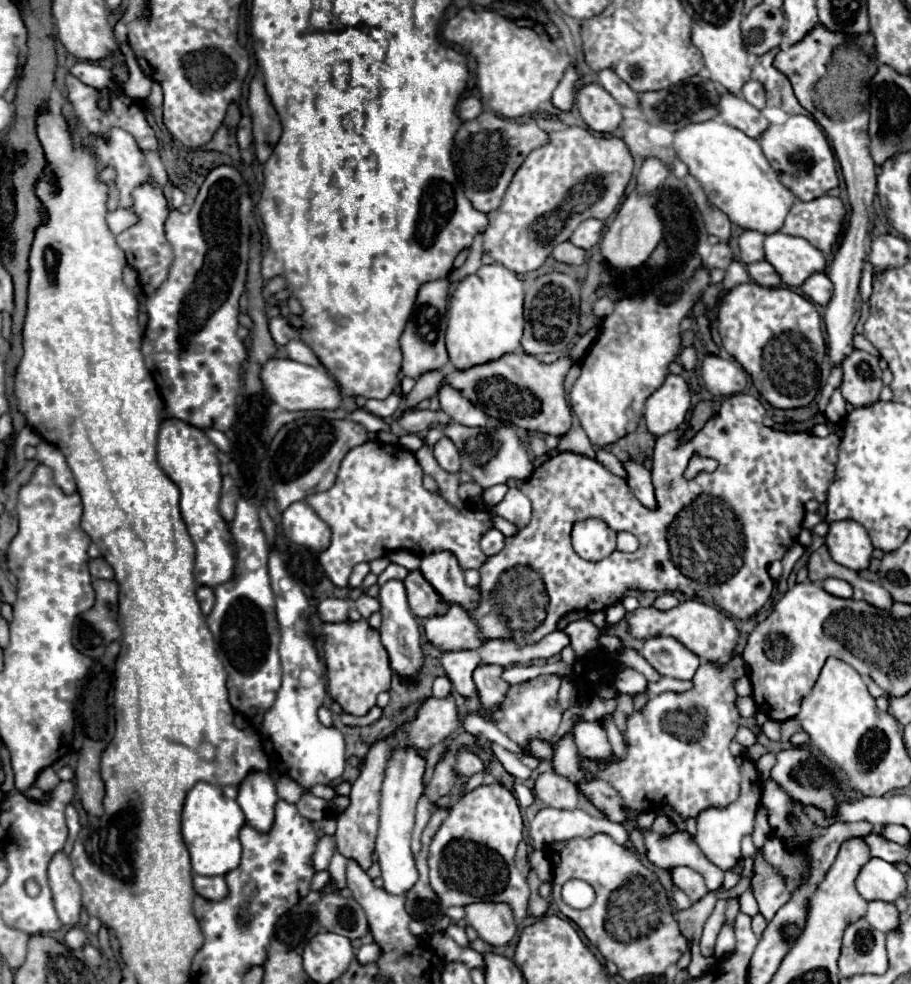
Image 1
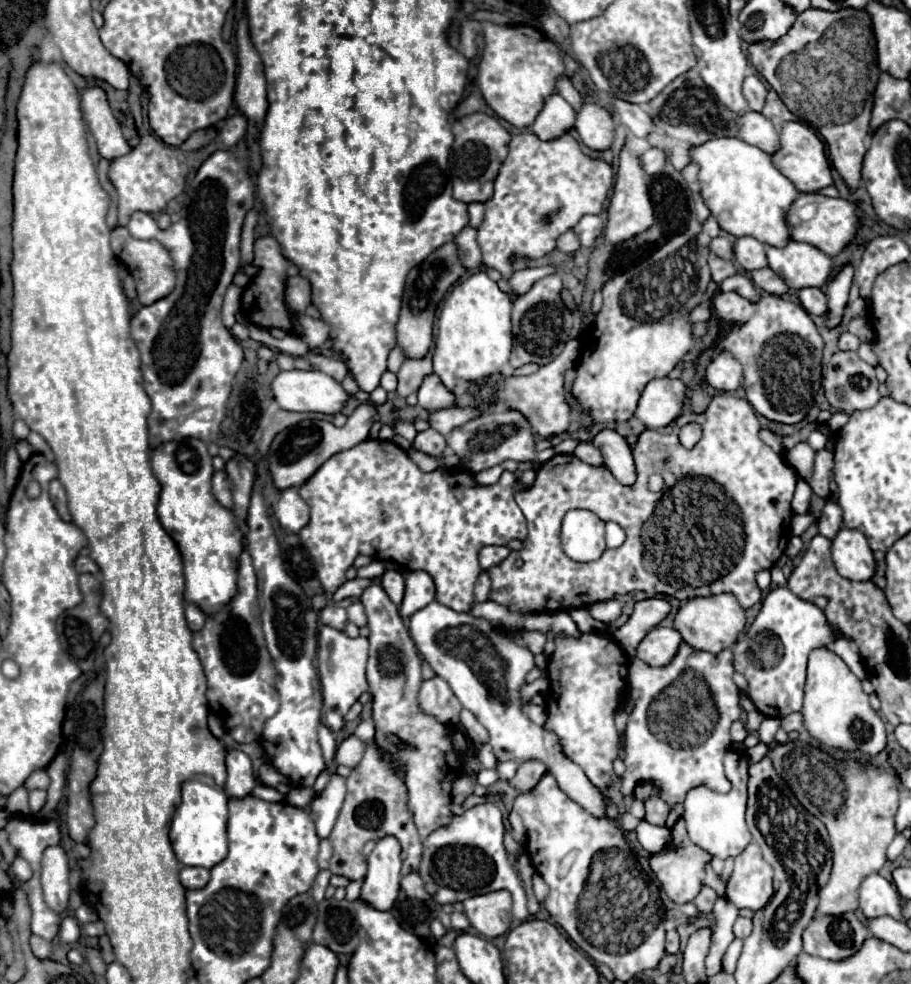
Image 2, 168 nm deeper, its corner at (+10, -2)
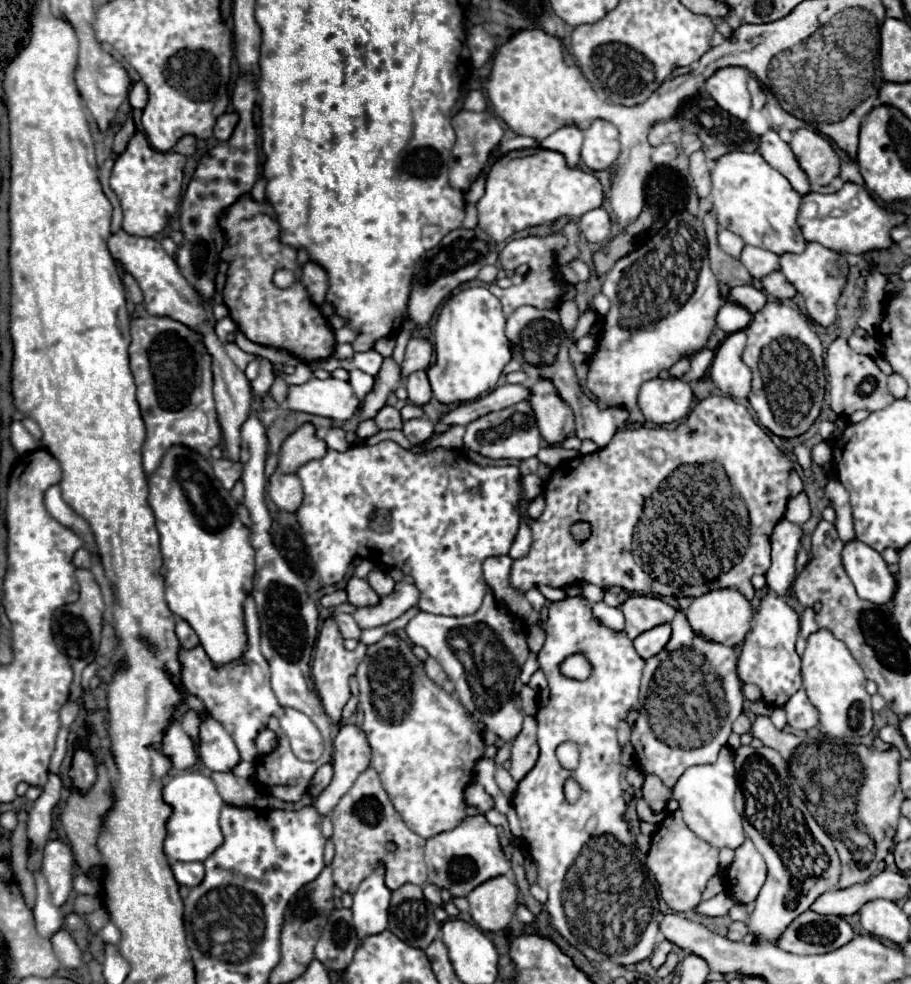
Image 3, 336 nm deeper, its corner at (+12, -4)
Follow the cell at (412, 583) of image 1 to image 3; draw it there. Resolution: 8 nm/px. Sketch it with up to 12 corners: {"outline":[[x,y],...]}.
{"outline":[[371,570],[367,582],[379,596],[393,592],[395,580],[385,570]]}

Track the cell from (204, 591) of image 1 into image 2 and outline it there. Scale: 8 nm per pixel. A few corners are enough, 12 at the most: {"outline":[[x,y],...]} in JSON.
{"outline":[[187,604],[185,618],[193,632],[203,628],[205,614],[199,606]]}

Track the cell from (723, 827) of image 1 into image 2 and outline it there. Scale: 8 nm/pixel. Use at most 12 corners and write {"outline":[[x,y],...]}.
{"outline":[[743,752],[725,754],[729,794],[689,790],[687,836],[713,858],[737,856],[747,830]]}

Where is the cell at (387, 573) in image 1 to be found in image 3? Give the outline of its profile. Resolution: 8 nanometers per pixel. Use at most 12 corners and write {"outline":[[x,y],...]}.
{"outline":[[345,590],[325,594],[321,606],[335,608],[345,602]]}

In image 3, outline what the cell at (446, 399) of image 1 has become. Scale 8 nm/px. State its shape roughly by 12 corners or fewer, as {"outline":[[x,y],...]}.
{"outline":[[413,372],[405,380],[409,402],[423,406],[433,398],[427,374]]}

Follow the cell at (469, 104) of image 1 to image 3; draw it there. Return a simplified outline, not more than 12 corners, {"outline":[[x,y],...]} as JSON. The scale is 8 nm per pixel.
{"outline":[[481,90],[469,92],[465,110],[485,110],[487,102]]}

